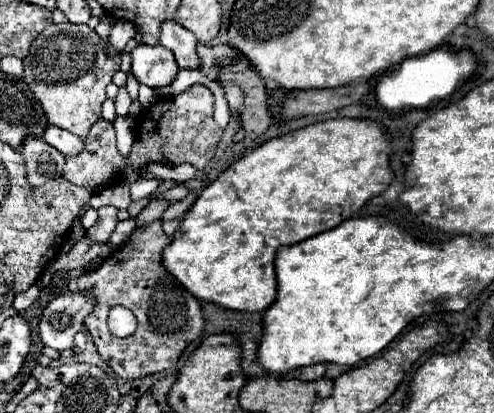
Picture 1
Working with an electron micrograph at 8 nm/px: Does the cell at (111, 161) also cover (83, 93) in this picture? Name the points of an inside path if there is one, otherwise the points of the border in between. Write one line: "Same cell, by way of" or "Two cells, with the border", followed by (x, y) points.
Two cells, with the border (84, 141), (88, 137), (91, 127), (100, 118), (102, 118)

